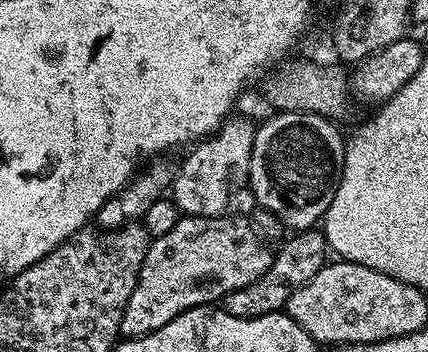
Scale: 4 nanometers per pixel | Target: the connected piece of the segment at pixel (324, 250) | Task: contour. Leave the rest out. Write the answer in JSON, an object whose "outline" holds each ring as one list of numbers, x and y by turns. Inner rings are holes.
{"outline":[[296,231,292,235,295,237,280,252,274,253,267,273,261,278,257,278,257,282,245,286,241,290,233,290,228,296,224,296,221,307,237,318,257,318,270,312,286,309,287,299,299,288,304,288,329,260,326,236,323,235,322,231,311,231]]}

